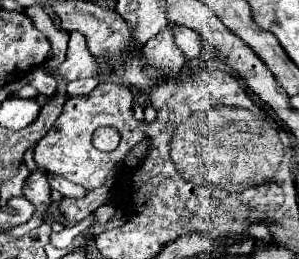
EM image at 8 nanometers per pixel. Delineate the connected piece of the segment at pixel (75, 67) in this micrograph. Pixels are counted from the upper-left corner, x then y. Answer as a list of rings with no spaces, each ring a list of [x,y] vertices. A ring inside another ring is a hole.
[[[71,32],[69,38],[69,50],[67,50],[67,60],[59,68],[47,68],[51,74],[59,72],[61,76],[67,76],[71,80],[79,80],[81,72],[79,70],[99,70],[95,58],[87,50],[87,42],[81,32]]]

